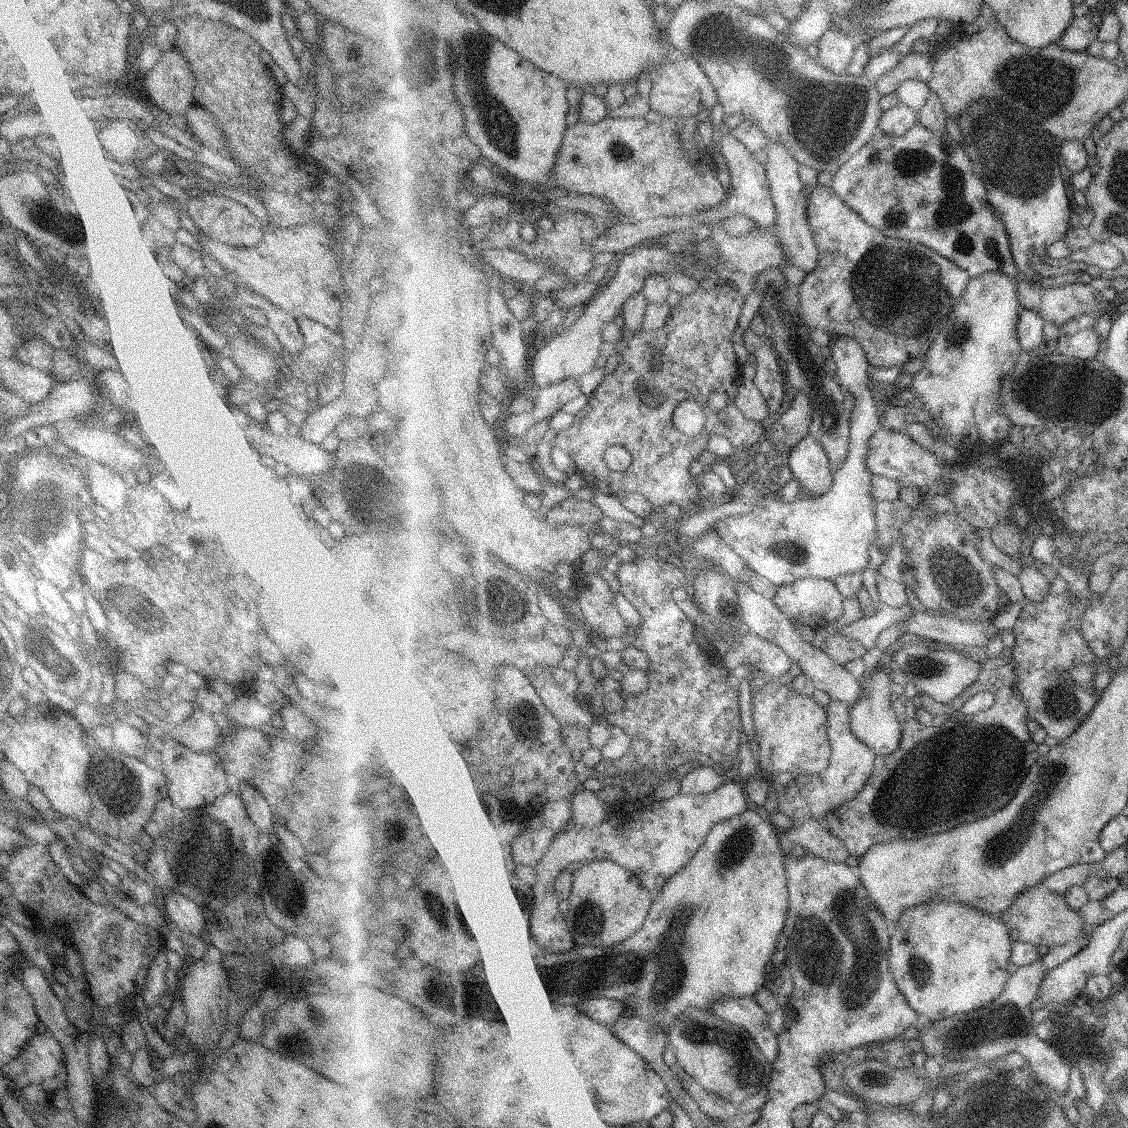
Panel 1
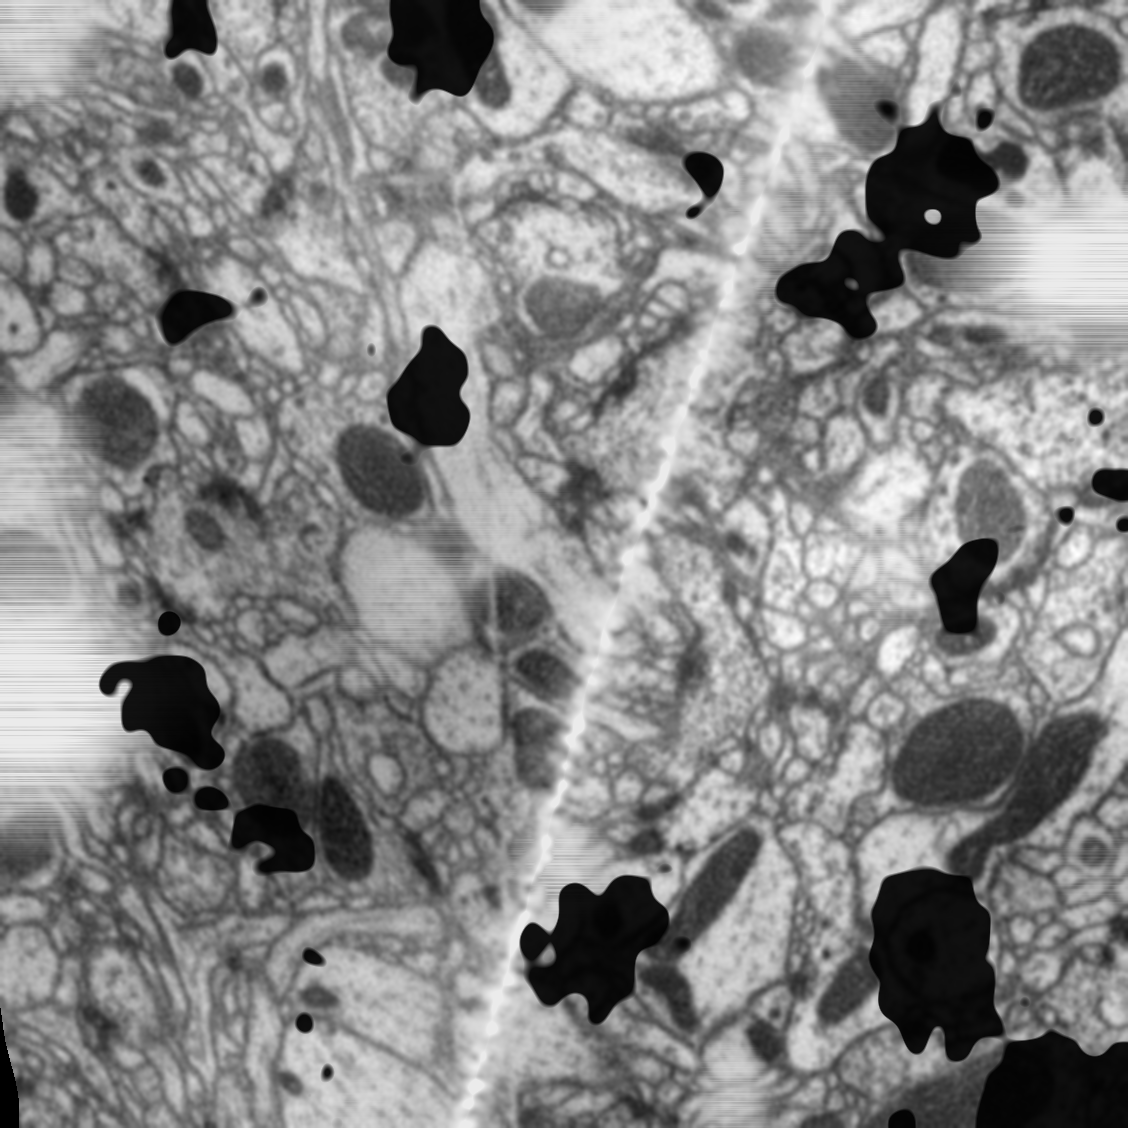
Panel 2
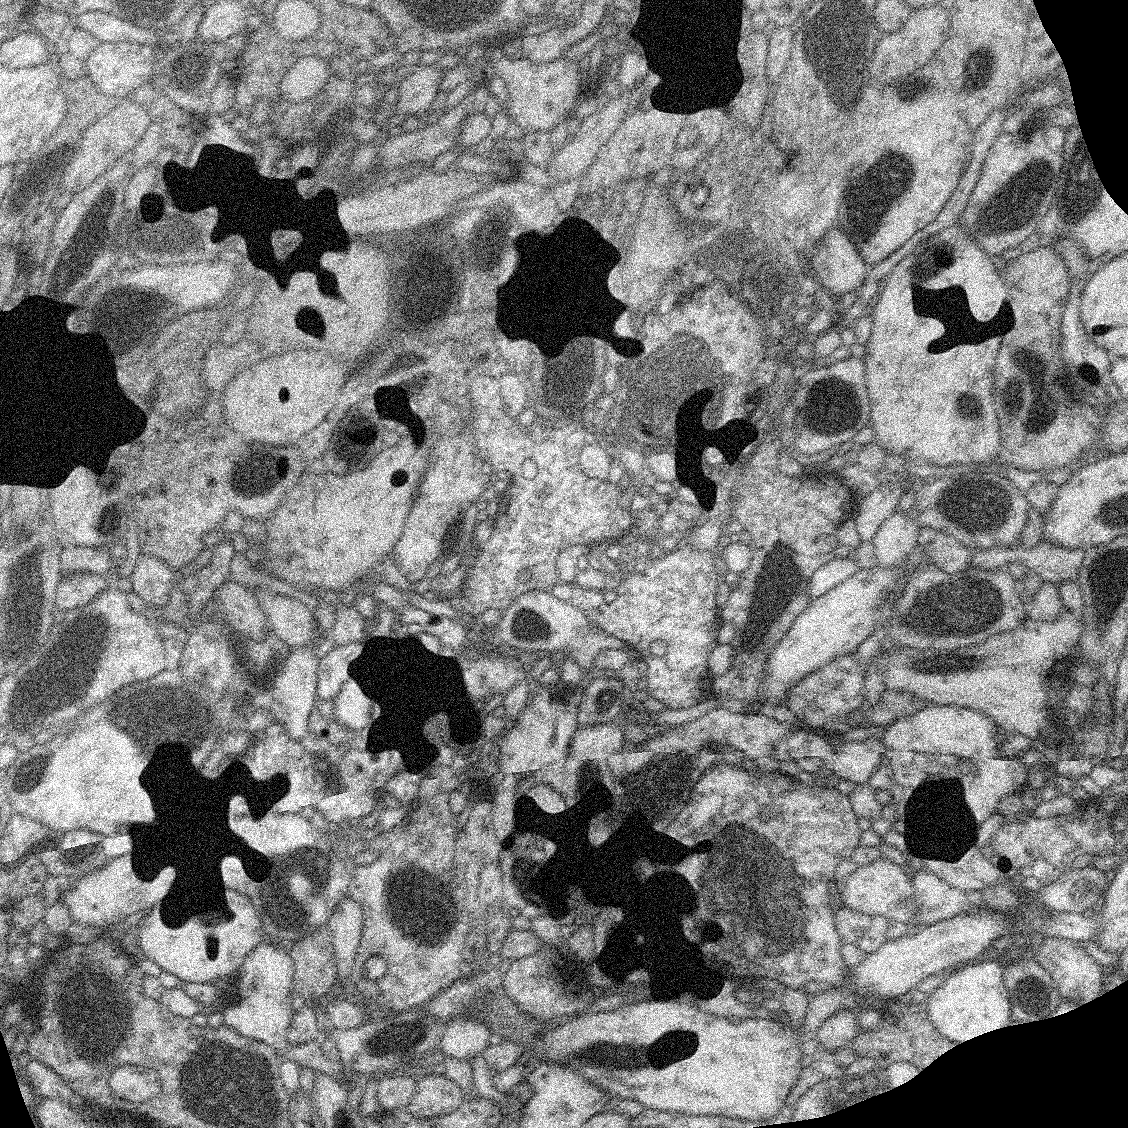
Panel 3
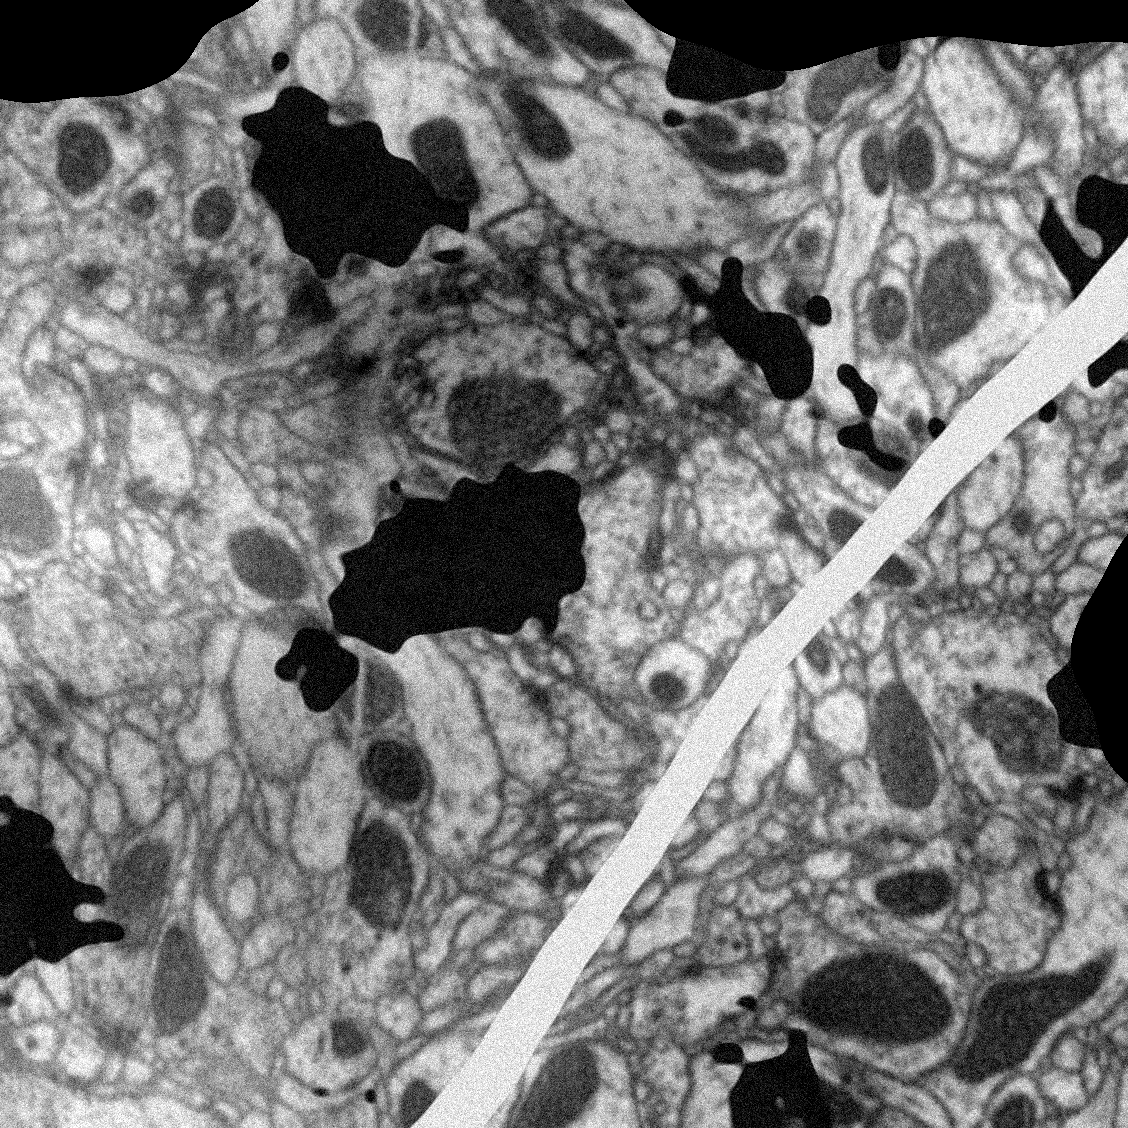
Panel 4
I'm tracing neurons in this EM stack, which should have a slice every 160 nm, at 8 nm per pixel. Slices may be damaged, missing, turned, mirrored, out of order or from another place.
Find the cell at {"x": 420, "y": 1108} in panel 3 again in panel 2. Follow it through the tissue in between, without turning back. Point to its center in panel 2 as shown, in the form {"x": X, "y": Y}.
{"x": 1116, "y": 812}

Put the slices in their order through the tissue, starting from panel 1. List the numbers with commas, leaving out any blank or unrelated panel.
1, 2, 4, 3

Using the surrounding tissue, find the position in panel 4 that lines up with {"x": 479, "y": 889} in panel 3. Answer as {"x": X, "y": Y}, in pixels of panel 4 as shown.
{"x": 895, "y": 947}

